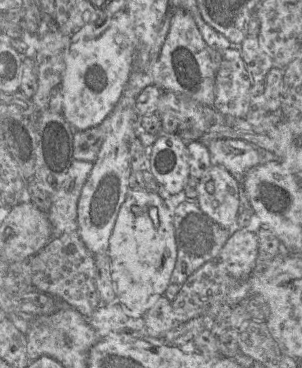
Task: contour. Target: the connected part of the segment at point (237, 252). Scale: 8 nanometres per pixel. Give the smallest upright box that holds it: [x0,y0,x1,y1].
[217,229,258,280]

